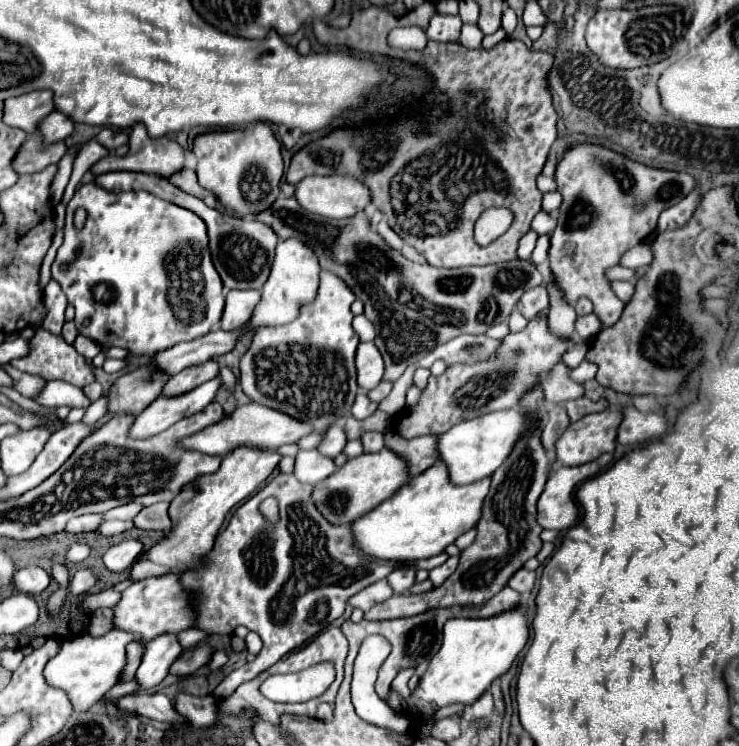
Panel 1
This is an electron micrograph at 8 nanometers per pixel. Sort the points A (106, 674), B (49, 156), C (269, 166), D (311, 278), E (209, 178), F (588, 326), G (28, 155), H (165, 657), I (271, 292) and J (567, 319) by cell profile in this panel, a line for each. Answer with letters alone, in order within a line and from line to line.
A
B G
C E
D I
F
H
J

